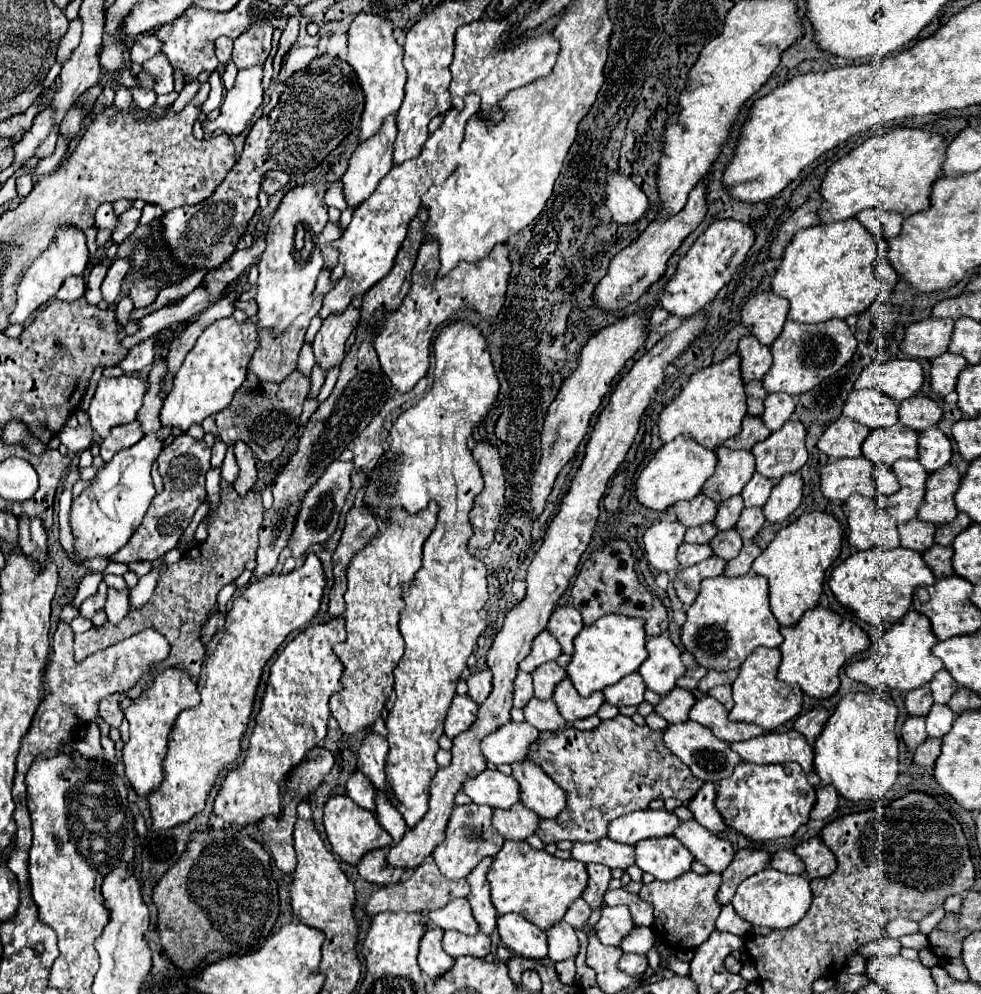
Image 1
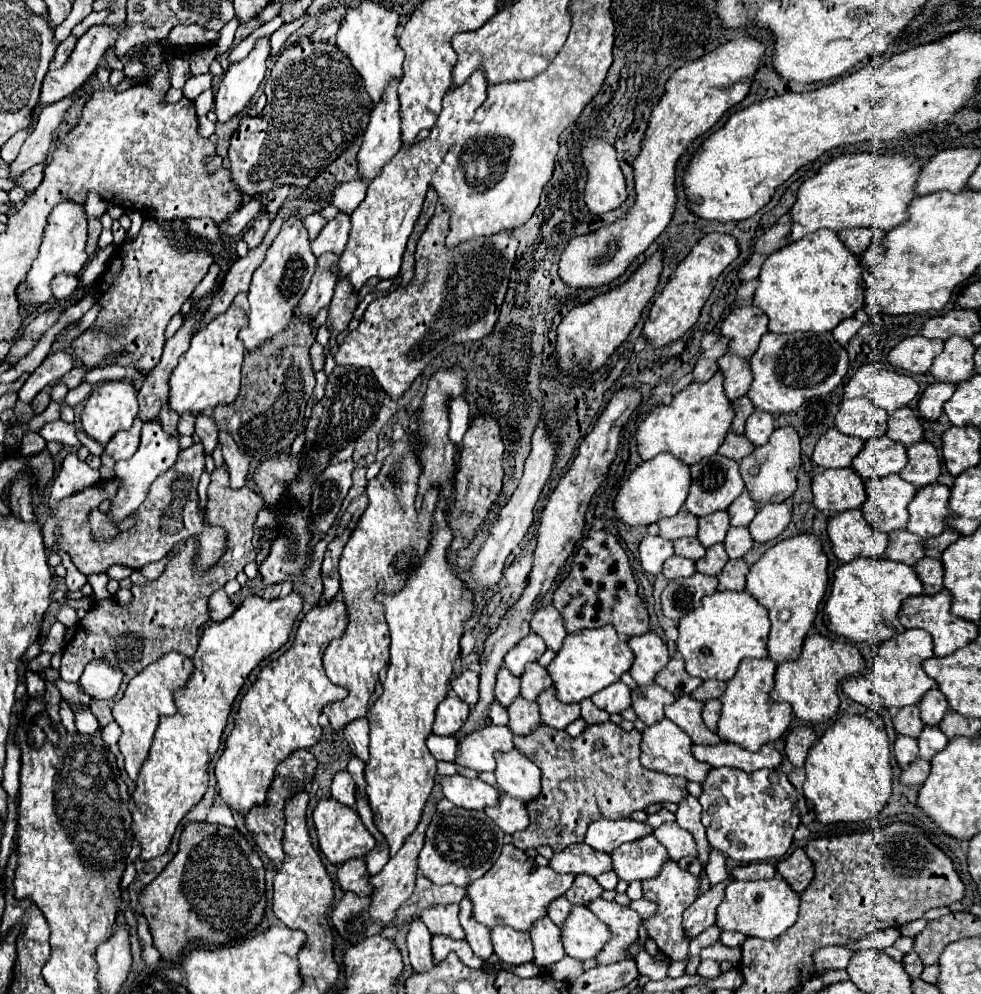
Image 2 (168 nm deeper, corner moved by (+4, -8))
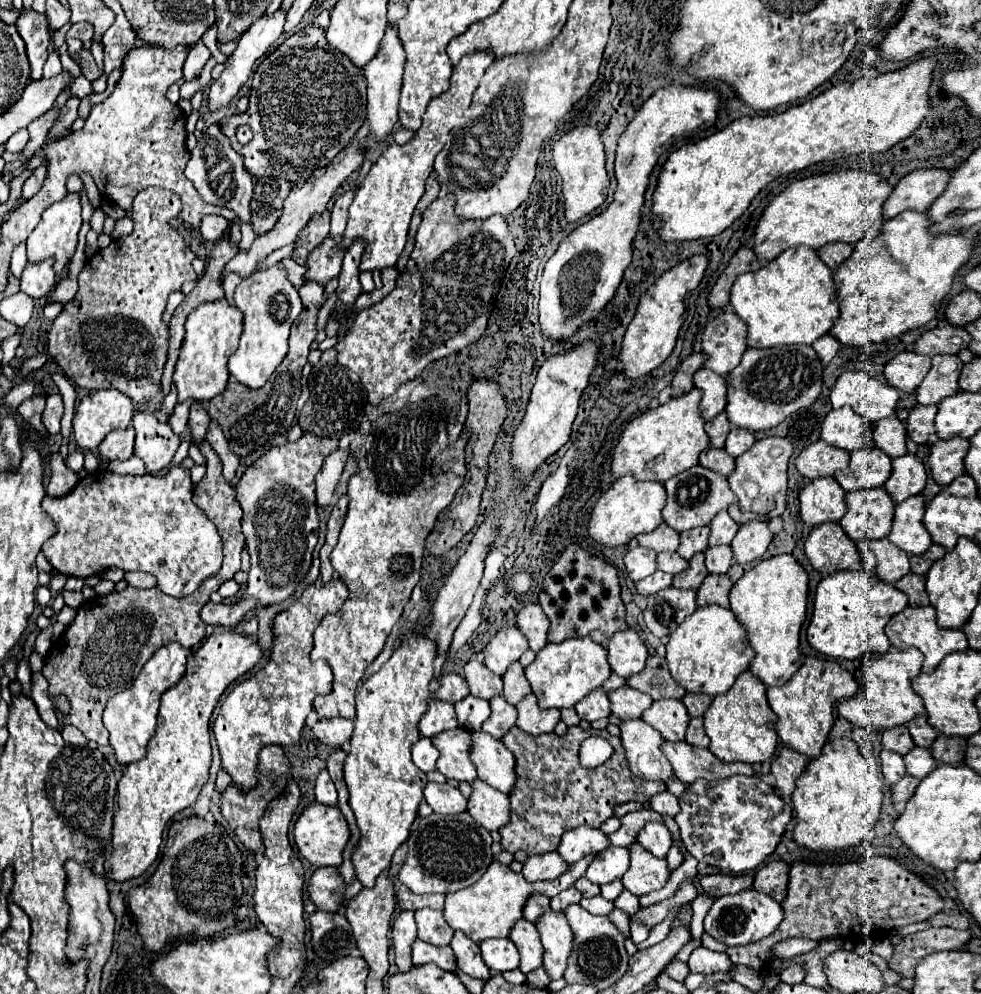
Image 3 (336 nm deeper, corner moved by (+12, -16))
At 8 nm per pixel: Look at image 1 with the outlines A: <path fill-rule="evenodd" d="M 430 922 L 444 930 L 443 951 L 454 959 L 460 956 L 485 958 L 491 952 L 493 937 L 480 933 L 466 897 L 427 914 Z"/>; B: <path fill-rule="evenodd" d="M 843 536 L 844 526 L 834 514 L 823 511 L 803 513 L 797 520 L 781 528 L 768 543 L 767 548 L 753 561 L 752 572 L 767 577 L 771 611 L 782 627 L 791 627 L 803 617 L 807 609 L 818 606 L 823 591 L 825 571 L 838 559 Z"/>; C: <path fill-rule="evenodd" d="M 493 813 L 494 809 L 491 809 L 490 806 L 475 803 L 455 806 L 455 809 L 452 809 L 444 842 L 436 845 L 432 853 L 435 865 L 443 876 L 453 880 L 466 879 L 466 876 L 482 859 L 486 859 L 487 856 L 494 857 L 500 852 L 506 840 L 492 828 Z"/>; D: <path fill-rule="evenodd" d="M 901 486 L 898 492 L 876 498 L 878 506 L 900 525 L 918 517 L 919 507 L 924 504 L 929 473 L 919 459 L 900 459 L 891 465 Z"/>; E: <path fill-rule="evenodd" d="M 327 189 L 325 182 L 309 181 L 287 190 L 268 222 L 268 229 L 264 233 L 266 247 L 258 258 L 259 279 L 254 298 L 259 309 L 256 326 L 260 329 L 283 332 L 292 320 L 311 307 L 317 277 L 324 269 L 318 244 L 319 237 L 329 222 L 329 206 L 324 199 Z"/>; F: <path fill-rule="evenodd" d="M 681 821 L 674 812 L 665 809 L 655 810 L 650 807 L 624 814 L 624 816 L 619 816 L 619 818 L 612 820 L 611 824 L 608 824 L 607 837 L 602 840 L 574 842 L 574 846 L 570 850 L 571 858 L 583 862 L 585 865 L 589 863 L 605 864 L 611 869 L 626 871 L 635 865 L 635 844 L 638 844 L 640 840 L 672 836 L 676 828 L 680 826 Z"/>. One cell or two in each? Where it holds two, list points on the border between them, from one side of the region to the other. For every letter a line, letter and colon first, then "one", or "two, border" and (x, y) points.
A: two, border (444, 931), (447, 929), (457, 929), (467, 934), (479, 932)
B: one
C: one
D: one
E: one
F: two, border (607, 837), (614, 841), (630, 844), (633, 847)

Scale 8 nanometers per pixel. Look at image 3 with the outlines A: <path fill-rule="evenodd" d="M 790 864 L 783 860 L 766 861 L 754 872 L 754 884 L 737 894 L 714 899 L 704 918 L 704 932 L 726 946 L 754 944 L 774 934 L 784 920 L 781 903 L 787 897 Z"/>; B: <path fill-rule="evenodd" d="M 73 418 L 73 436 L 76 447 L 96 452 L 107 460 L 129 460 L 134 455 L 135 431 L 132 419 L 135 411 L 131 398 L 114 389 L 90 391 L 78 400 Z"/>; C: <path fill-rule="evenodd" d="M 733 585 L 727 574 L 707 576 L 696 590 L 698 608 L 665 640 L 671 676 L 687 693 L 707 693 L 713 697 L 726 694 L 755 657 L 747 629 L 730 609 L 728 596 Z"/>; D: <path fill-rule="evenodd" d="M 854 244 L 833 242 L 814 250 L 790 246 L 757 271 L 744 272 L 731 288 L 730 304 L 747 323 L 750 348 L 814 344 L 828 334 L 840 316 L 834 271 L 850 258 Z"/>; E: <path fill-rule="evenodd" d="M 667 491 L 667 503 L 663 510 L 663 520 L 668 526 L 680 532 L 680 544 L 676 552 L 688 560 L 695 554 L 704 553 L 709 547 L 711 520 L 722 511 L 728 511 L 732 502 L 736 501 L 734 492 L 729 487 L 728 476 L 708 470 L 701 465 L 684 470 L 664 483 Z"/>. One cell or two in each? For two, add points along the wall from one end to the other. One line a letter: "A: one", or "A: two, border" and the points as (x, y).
A: two, border (752, 887), (758, 891), (765, 891), (780, 903)
B: two, border (130, 423), (126, 427), (112, 430), (98, 445), (96, 452)
C: two, border (698, 607), (716, 604), (729, 608)
D: two, border (817, 250), (816, 252), (819, 257), (834, 270)
E: two, border (707, 526), (698, 525), (680, 533)

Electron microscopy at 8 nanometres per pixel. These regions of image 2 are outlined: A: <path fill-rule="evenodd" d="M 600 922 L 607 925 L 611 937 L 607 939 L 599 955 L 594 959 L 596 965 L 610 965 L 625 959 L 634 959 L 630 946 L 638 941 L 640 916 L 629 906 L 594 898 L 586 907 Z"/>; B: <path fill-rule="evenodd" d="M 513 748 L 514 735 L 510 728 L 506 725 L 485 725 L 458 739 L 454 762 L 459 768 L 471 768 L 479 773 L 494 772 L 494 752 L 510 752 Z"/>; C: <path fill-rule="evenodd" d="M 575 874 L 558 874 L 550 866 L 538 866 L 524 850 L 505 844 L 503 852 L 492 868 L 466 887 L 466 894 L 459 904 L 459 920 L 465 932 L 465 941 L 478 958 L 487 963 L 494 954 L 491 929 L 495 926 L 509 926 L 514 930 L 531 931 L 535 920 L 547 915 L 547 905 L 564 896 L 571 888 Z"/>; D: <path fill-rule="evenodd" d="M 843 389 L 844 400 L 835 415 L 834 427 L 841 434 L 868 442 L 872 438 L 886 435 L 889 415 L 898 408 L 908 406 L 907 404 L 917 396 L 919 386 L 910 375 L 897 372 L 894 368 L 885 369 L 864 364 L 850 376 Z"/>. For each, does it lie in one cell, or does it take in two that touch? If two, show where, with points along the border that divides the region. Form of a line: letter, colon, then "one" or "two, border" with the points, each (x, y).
A: one
B: one
C: two, border (465, 896), (470, 902), (472, 915), (490, 929)
D: two, border (844, 399), (865, 396), (888, 415)

